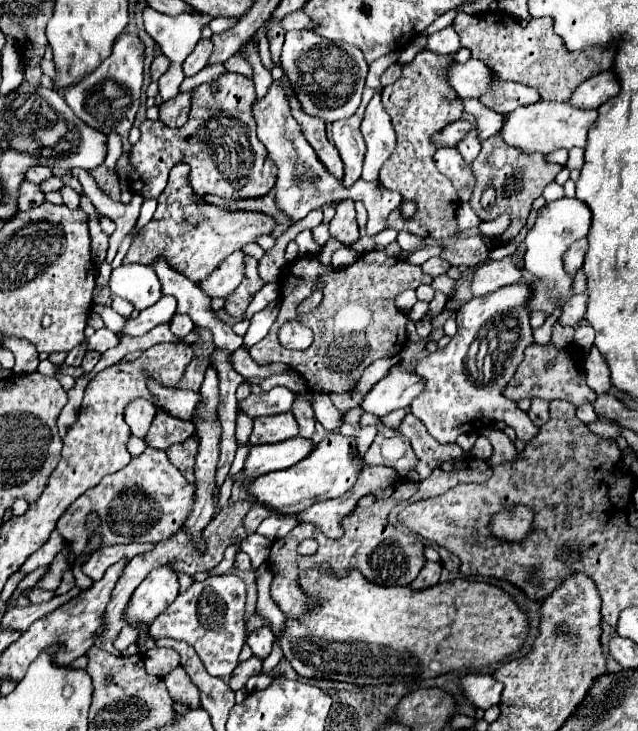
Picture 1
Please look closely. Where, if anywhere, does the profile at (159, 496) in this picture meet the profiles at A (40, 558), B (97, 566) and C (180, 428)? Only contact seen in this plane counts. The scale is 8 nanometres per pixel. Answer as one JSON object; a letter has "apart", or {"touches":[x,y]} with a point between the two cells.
{"A":{"touches":[60,534]},"B":{"touches":[127,543]},"C":{"touches":[156,448]}}

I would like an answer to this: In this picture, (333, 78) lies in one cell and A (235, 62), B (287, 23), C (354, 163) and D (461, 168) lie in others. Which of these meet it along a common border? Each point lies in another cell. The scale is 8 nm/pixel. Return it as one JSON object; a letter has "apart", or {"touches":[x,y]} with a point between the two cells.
{"A":"apart","B":{"touches":[297,29]},"C":{"touches":[355,111]},"D":"apart"}

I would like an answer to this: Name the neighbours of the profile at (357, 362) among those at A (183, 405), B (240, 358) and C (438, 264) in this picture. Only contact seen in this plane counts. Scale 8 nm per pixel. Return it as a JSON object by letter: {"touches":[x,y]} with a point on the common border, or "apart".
{"A":"apart","B":{"touches":[270,362]},"C":{"touches":[425,272]}}

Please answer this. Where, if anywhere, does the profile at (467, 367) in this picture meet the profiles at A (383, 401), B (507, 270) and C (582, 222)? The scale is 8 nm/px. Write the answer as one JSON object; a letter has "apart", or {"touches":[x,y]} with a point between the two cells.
{"A":{"touches":[424,386]},"B":{"touches":[496,290]},"C":{"touches":[527,300]}}

